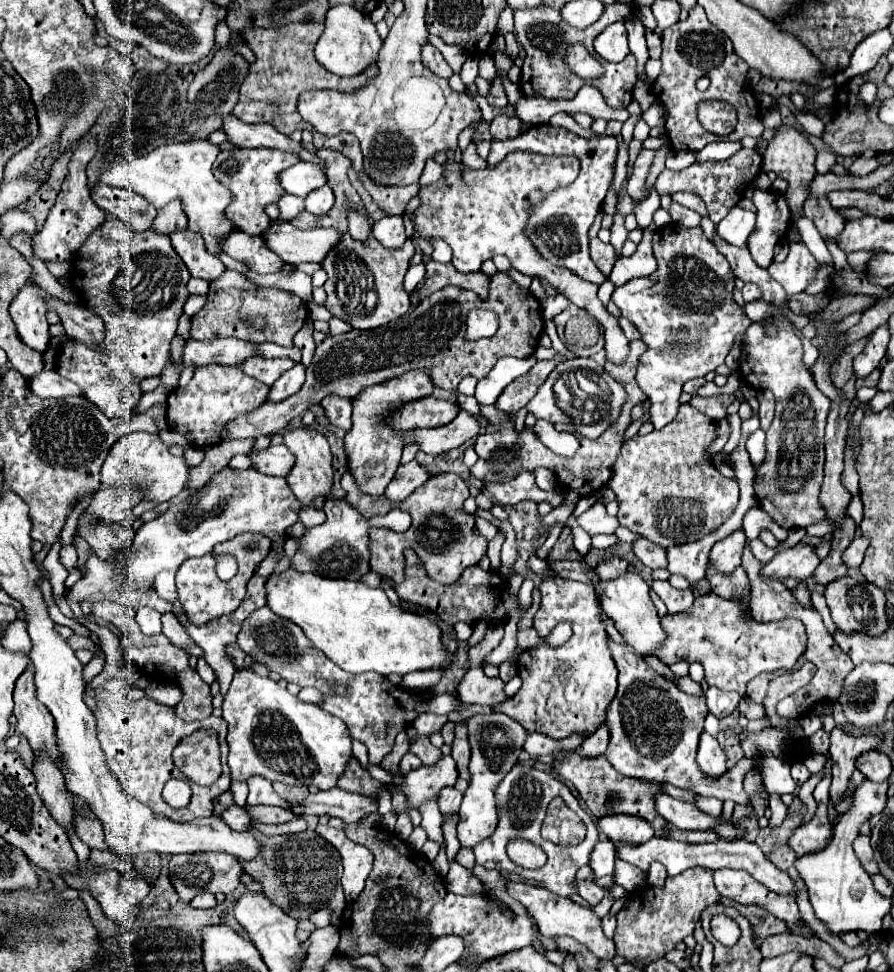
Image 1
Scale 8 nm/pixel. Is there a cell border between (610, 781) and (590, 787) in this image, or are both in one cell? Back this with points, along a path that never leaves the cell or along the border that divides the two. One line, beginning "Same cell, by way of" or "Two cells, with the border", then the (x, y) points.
Same cell, by way of (600, 786)

